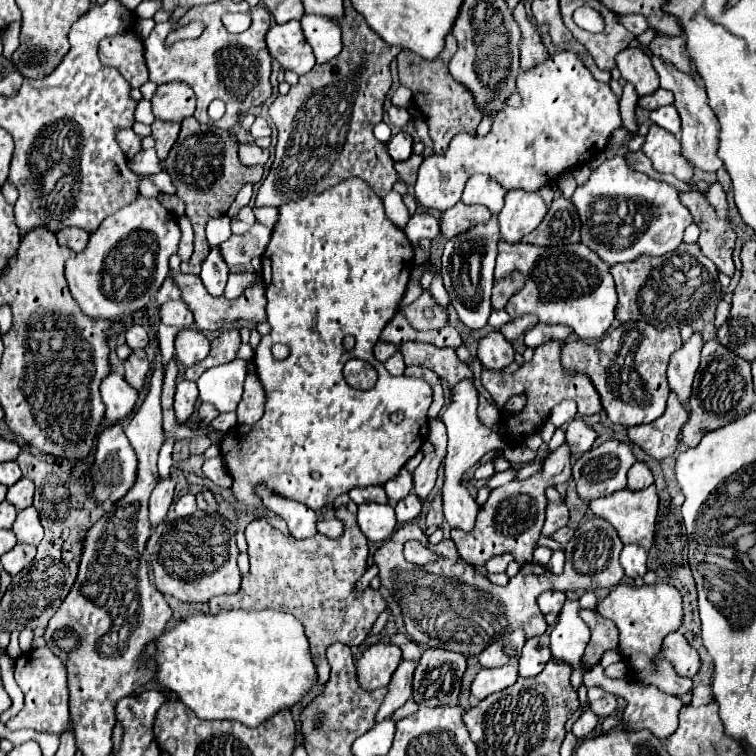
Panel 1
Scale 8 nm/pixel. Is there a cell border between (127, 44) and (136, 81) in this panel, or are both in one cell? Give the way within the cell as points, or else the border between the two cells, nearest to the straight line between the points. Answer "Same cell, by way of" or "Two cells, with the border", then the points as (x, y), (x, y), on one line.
Same cell, by way of (140, 60)

